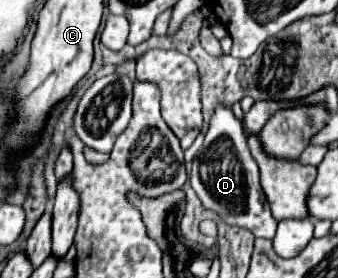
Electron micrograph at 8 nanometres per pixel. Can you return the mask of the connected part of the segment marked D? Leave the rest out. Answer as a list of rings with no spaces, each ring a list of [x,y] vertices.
[[[224,103],[214,107],[214,115],[204,137],[204,145],[192,161],[190,185],[196,191],[202,205],[214,211],[226,225],[248,229],[254,233],[254,237],[274,237],[278,221],[272,217],[266,195],[260,187],[258,163],[254,163],[240,121]]]

